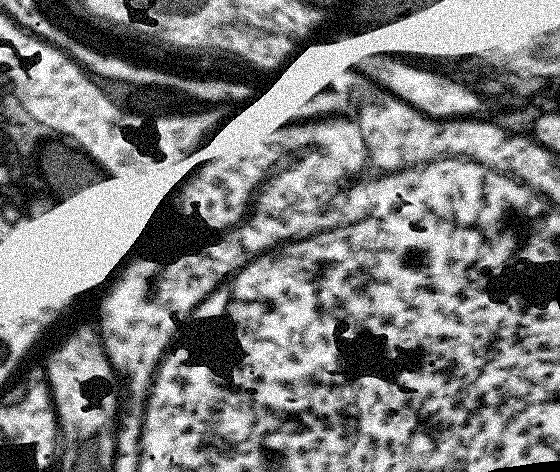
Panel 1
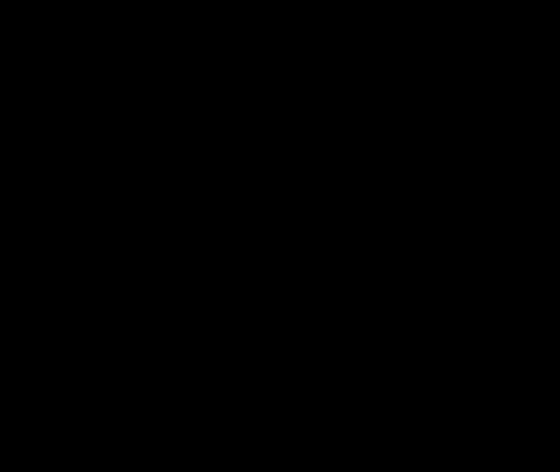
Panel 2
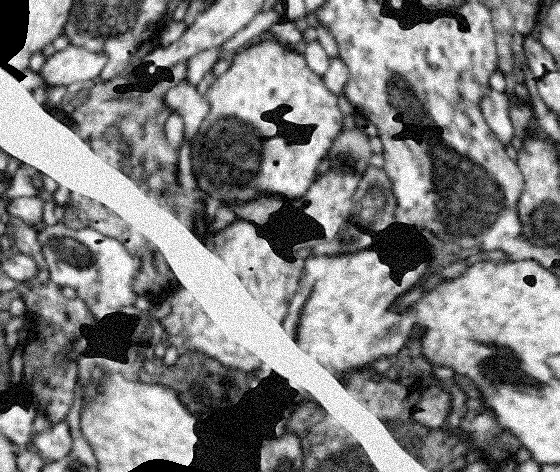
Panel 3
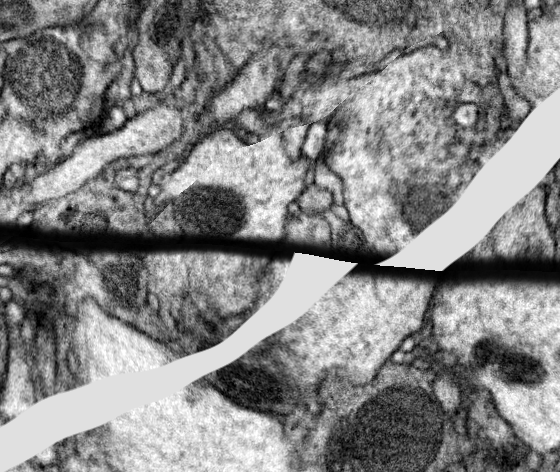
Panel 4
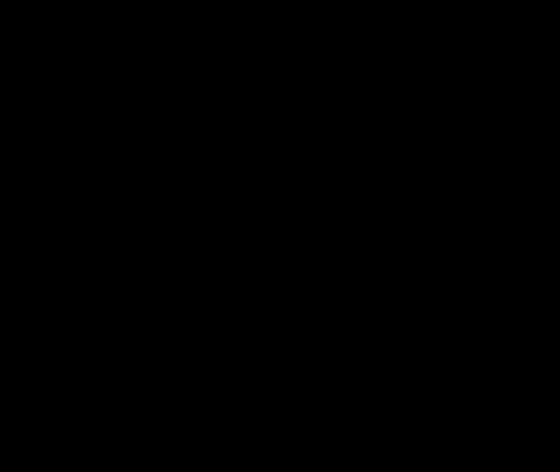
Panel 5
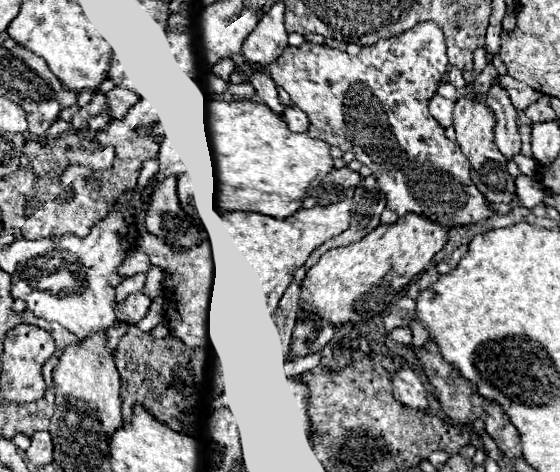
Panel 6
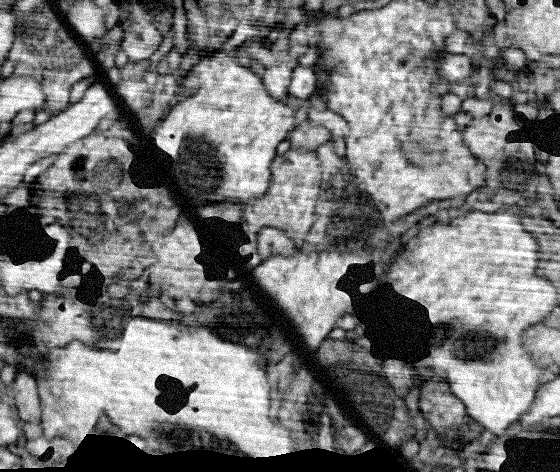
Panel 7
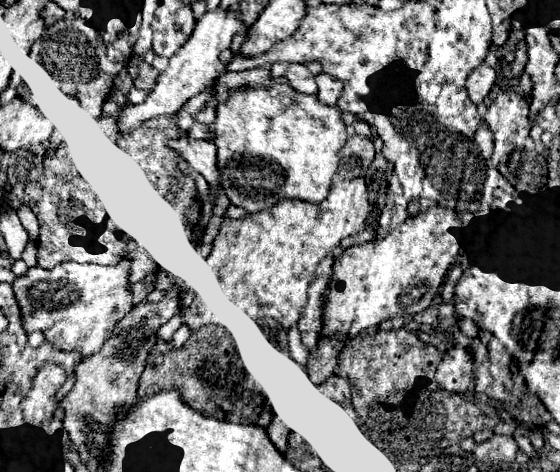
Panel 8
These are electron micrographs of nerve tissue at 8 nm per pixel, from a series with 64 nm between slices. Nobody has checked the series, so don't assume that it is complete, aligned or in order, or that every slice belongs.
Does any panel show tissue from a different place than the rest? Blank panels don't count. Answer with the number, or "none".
1

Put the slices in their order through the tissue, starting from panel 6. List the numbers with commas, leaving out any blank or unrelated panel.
6, 8, 3, 4, 7

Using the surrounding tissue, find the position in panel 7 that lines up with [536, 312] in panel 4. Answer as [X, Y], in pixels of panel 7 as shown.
[510, 289]

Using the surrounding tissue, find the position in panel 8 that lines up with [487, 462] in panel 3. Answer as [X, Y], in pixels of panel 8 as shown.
[517, 439]

